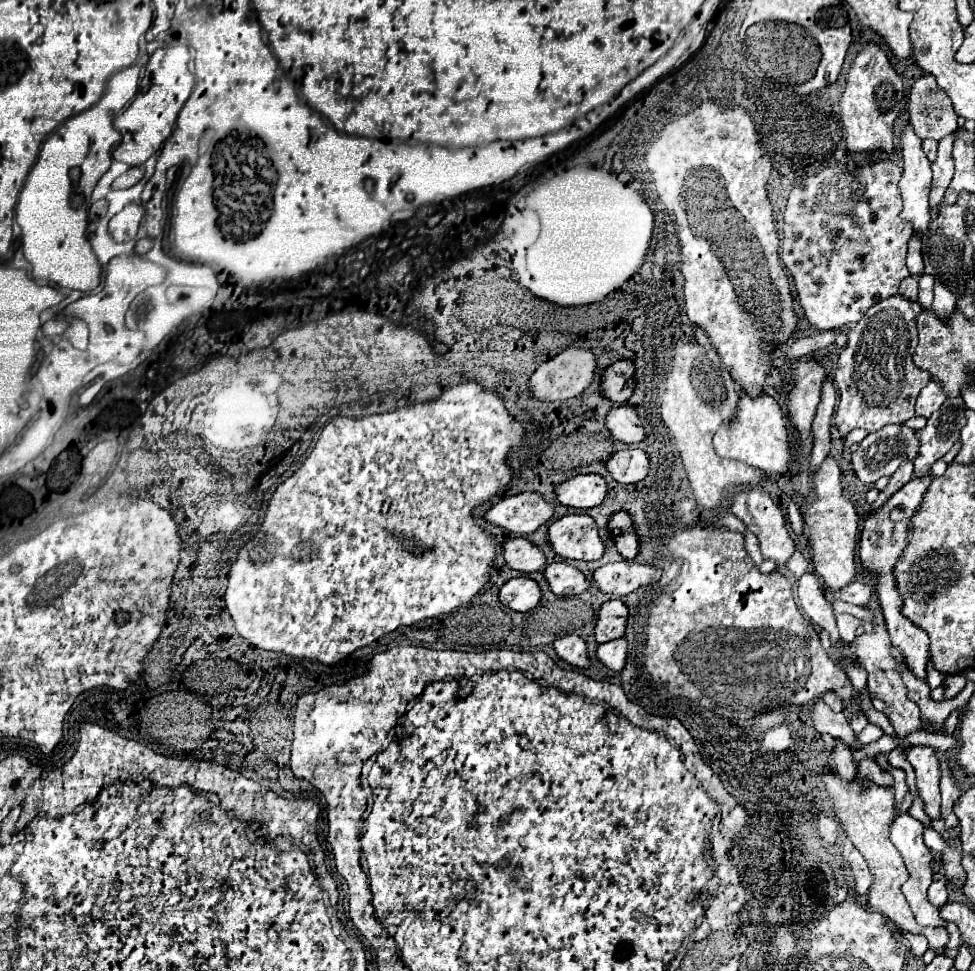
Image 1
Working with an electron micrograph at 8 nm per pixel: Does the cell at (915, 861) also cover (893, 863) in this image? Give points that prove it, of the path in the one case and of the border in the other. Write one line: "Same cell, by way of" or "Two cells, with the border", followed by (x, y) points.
Two cells, with the border (891, 824), (890, 839), (896, 846), (896, 849), (902, 854), (909, 873), (909, 879), (901, 888), (908, 902)

